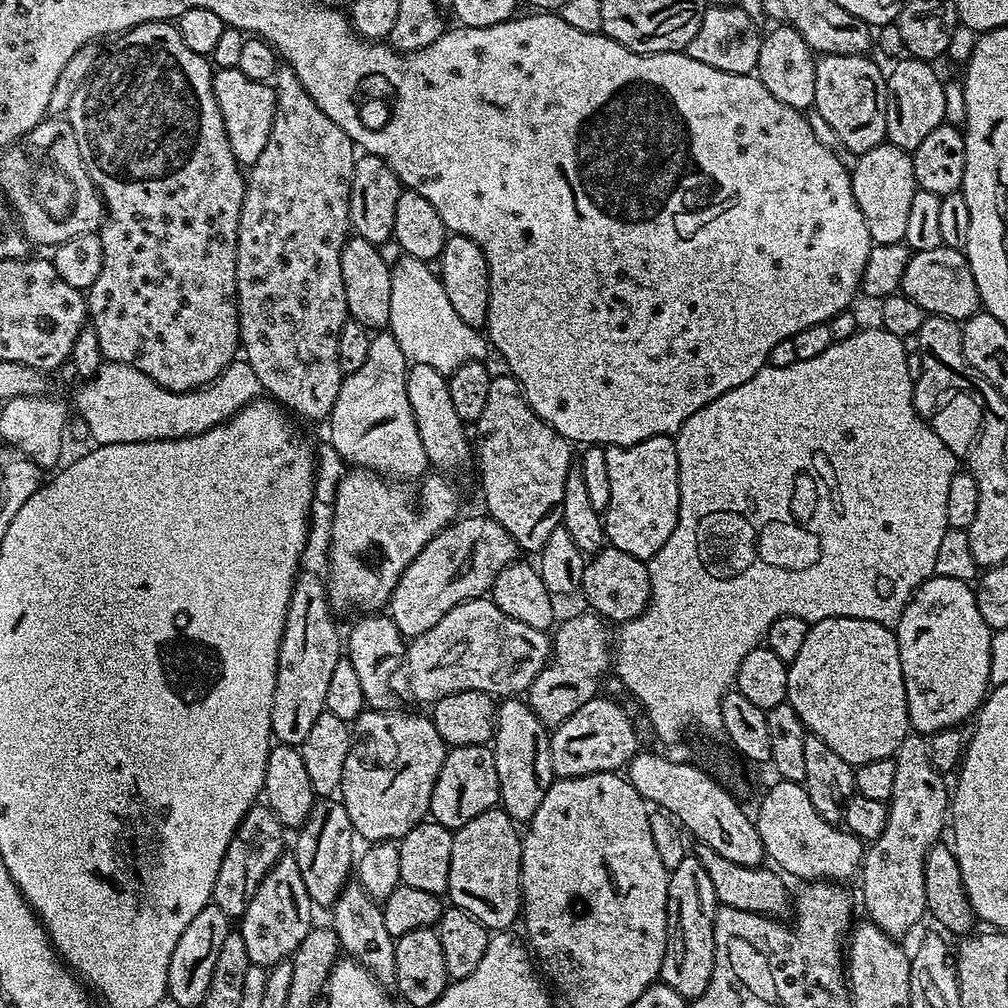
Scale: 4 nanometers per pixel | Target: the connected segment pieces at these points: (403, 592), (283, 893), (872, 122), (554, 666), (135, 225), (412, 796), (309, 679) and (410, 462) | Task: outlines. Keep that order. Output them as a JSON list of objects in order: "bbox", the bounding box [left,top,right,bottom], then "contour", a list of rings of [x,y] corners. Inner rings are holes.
[{"bbox":[386,514,518,638],"contour":[[[487,514],[464,516],[447,524],[437,536],[406,566],[400,581],[392,591],[386,605],[387,615],[405,638],[420,636],[438,618],[442,618],[454,606],[464,600],[478,600],[487,597],[492,590],[494,578],[507,564],[517,563],[518,549],[514,538],[494,522]]]},{"bbox":[238,854,314,969],"contour":[[[285,854],[281,856],[280,861],[262,878],[258,890],[254,890],[254,898],[250,898],[250,906],[246,906],[243,916],[238,920],[238,931],[242,934],[242,942],[246,942],[246,954],[252,964],[259,968],[270,969],[278,962],[291,958],[302,946],[302,938],[314,926],[312,920],[314,905],[310,894],[306,894],[306,886],[302,883],[302,873],[298,870],[298,862],[295,855]]]},{"bbox":[814,54,888,153],"contour":[[[830,54],[820,56],[814,74],[814,109],[826,118],[845,149],[862,153],[886,140],[886,106],[888,82],[885,69],[880,69],[867,55]]]},{"bbox":[526,611,614,730],"contour":[[[583,611],[569,620],[561,619],[555,625],[550,636],[552,654],[548,665],[541,670],[538,678],[534,678],[526,693],[530,710],[534,710],[534,714],[549,730],[554,730],[559,724],[566,722],[566,718],[570,718],[574,710],[586,706],[586,702],[596,699],[600,690],[600,679],[610,672],[610,661],[614,652],[610,647],[609,625],[604,617],[597,616],[595,612]]]},{"bbox":[66,20,246,392],"contour":[[[167,20],[140,24],[123,33],[116,42],[108,57],[105,55],[85,83],[78,87],[66,113],[68,125],[74,130],[74,138],[78,138],[78,150],[82,150],[86,170],[96,183],[96,191],[100,193],[106,209],[106,219],[98,233],[102,242],[102,270],[98,270],[98,278],[86,292],[90,327],[98,334],[98,346],[105,361],[129,364],[171,392],[189,392],[218,378],[225,366],[238,356],[240,323],[236,309],[236,231],[238,218],[242,214],[246,176],[241,165],[236,163],[226,138],[222,110],[218,110],[218,102],[214,98],[214,68],[209,57],[194,54],[194,50],[182,42],[179,27]]]},{"bbox":[338,710,449,842],"contour":[[[366,710],[356,719],[351,725],[350,754],[342,766],[338,799],[350,814],[353,833],[364,842],[398,842],[429,815],[434,782],[449,750],[427,715],[388,711]]]},{"bbox":[270,571,342,746],"contour":[[[301,571],[292,587],[286,610],[286,626],[278,654],[278,670],[274,686],[274,706],[270,710],[272,735],[281,744],[299,746],[310,734],[318,714],[324,711],[326,689],[334,666],[342,659],[342,636],[336,633],[334,613],[328,604],[325,581],[312,572]]]},{"bbox":[326,330,429,482],"contour":[[[380,330],[372,336],[366,362],[358,370],[347,373],[341,379],[338,398],[332,415],[326,421],[330,446],[338,450],[345,465],[352,468],[368,468],[380,476],[397,482],[416,482],[429,471],[426,450],[422,450],[422,438],[418,438],[418,426],[414,422],[414,410],[410,410],[410,398],[406,394],[406,378],[410,363],[402,354],[401,347],[388,330]]]}]

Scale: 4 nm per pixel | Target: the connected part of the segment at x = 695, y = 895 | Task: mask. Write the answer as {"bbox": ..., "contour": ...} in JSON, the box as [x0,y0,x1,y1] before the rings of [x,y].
{"bbox":[660,854,717,1002],"contour":[[[686,854],[680,865],[671,868],[668,874],[668,945],[660,967],[660,980],[670,986],[670,990],[678,990],[678,994],[689,1002],[698,999],[702,990],[710,986],[710,974],[714,974],[714,918],[717,907],[714,886],[702,862],[698,862],[695,854]]]}

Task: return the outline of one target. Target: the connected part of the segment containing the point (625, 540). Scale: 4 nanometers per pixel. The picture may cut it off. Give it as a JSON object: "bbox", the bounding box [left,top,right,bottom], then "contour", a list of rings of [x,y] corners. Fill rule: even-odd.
{"bbox":[602,436,680,562],"contour":[[[655,436],[625,448],[608,446],[604,453],[606,474],[610,474],[610,502],[602,513],[607,543],[647,562],[666,546],[666,538],[674,534],[678,522],[680,475],[675,439]]]}

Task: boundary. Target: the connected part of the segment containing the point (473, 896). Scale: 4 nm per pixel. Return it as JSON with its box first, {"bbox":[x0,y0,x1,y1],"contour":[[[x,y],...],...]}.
{"bbox":[446,806,522,930],"contour":[[[497,806],[486,810],[482,814],[478,814],[478,818],[470,818],[470,822],[466,822],[466,826],[455,829],[452,834],[452,849],[450,850],[450,882],[448,883],[448,890],[446,893],[447,899],[452,900],[451,903],[455,907],[466,910],[466,914],[470,914],[477,920],[479,924],[483,924],[485,928],[489,930],[508,930],[513,927],[512,923],[517,923],[518,917],[522,912],[522,897],[520,894],[520,845],[522,843],[521,833],[518,831],[517,821],[513,820],[507,812],[504,811],[503,807]]]}

